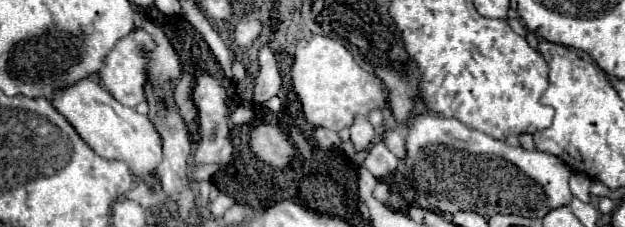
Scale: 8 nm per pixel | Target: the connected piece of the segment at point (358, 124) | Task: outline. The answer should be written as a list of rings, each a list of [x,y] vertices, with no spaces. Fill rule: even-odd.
[[[358,115],[358,119],[354,119],[350,127],[350,141],[354,143],[356,151],[366,149],[374,141],[374,137],[376,133],[372,133],[372,125],[368,123],[368,119],[364,115]]]

